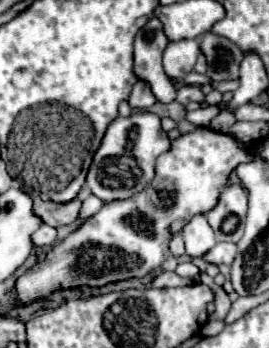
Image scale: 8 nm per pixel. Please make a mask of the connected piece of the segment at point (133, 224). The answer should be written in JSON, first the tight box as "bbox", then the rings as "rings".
{"bbox":[16,127,252,301],"rings":[[[198,127],[194,133],[180,135],[178,139],[172,141],[172,149],[158,157],[156,177],[142,193],[138,193],[134,199],[104,203],[104,207],[96,215],[84,221],[80,229],[70,233],[40,263],[36,263],[26,275],[18,279],[16,283],[18,301],[32,301],[38,297],[46,297],[56,289],[70,289],[70,287],[80,287],[80,285],[100,287],[112,281],[146,277],[150,271],[154,271],[156,267],[164,263],[164,251],[168,249],[172,235],[176,231],[182,231],[184,223],[190,221],[194,215],[210,211],[218,203],[220,191],[226,187],[228,175],[236,169],[238,163],[244,163],[250,159],[252,159],[250,149],[242,149],[230,135],[216,133],[206,127]]]}

